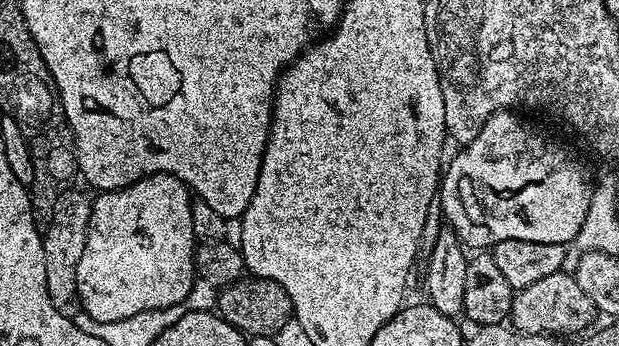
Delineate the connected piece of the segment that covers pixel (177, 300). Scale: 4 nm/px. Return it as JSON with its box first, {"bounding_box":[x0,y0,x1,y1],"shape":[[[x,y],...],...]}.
{"bounding_box":[76,174,196,322],"shape":[[[153,174],[152,176],[148,176],[147,178],[141,178],[140,180],[136,180],[131,186],[125,186],[124,188],[120,188],[119,190],[108,190],[97,195],[98,199],[95,197],[93,199],[92,205],[90,207],[90,231],[88,232],[88,236],[86,237],[86,243],[84,244],[84,253],[80,255],[80,264],[76,264],[76,288],[78,289],[76,298],[80,303],[82,301],[81,309],[88,316],[92,316],[92,320],[96,320],[97,322],[111,322],[112,320],[124,320],[128,316],[134,316],[139,314],[140,312],[144,312],[145,310],[167,310],[170,306],[178,306],[182,304],[182,301],[185,300],[186,297],[190,294],[190,289],[193,288],[194,282],[196,283],[196,271],[195,271],[195,249],[196,249],[196,239],[193,232],[193,224],[192,224],[192,194],[191,191],[180,181],[174,179],[171,174]]]}

